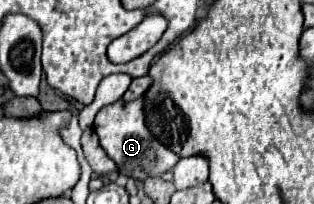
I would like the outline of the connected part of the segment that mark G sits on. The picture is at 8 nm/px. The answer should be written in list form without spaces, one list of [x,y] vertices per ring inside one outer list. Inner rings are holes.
[[[136,98],[132,102],[118,100],[102,108],[96,114],[92,128],[98,134],[100,146],[104,148],[108,158],[112,158],[118,164],[118,172],[126,178],[134,178],[134,180],[146,180],[148,176],[160,178],[164,172],[172,170],[180,160],[180,156],[176,156],[168,146],[160,144],[160,140],[152,136],[144,116],[144,98]]]

